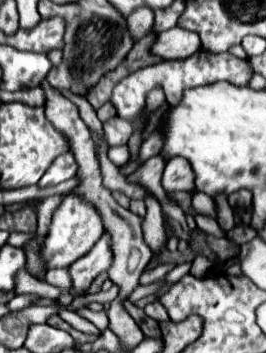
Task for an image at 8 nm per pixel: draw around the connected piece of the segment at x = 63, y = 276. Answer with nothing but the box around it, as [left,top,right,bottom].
[48,266,72,290]

